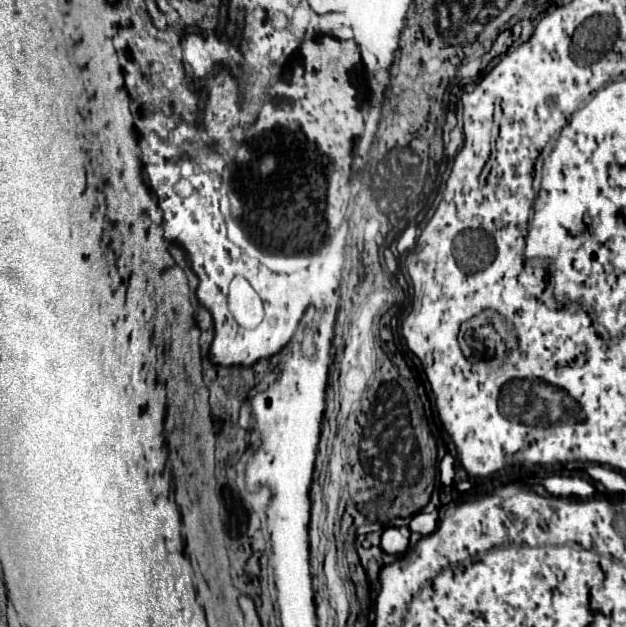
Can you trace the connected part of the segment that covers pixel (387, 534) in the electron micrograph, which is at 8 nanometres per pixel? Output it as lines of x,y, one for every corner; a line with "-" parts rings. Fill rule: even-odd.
388,527
382,533
382,549
390,555
400,555
408,549
408,527

